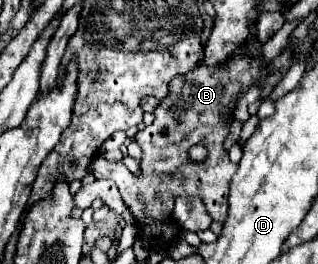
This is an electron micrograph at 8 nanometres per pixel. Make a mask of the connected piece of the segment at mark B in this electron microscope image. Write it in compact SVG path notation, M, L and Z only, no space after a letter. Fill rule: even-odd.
M244 47L242 55L234 55L230 61L224 63L224 67L220 69L208 69L208 67L194 67L188 75L184 77L174 77L170 81L170 93L164 101L160 101L158 109L154 111L156 119L152 125L148 125L146 129L138 131L136 135L136 143L140 145L142 149L142 163L140 163L140 173L142 177L136 177L128 171L128 167L124 167L122 161L118 163L112 163L112 161L106 161L102 155L96 157L94 161L94 177L108 177L112 179L120 193L122 193L122 199L124 203L130 207L130 211L134 213L136 217L136 225L138 225L138 237L148 245L148 247L162 247L162 245L174 245L178 235L180 235L180 227L176 225L176 221L172 219L172 207L174 207L174 199L176 197L200 197L202 201L206 201L208 205L208 213L212 219L216 221L224 221L226 219L226 213L228 213L228 205L226 205L226 197L228 197L228 189L230 189L230 179L232 175L236 173L236 165L228 159L222 143L224 139L228 137L228 127L230 123L226 121L228 117L228 103L232 97L240 99L246 89L256 81L260 79L260 83L264 83L264 77L266 77L266 71L268 71L268 63L262 61L262 57L256 57L252 59L248 55L248 49ZM184 99L184 105L178 105L178 101ZM196 143L202 143L204 147L208 147L208 159L204 163L190 163L188 161L188 149Z

